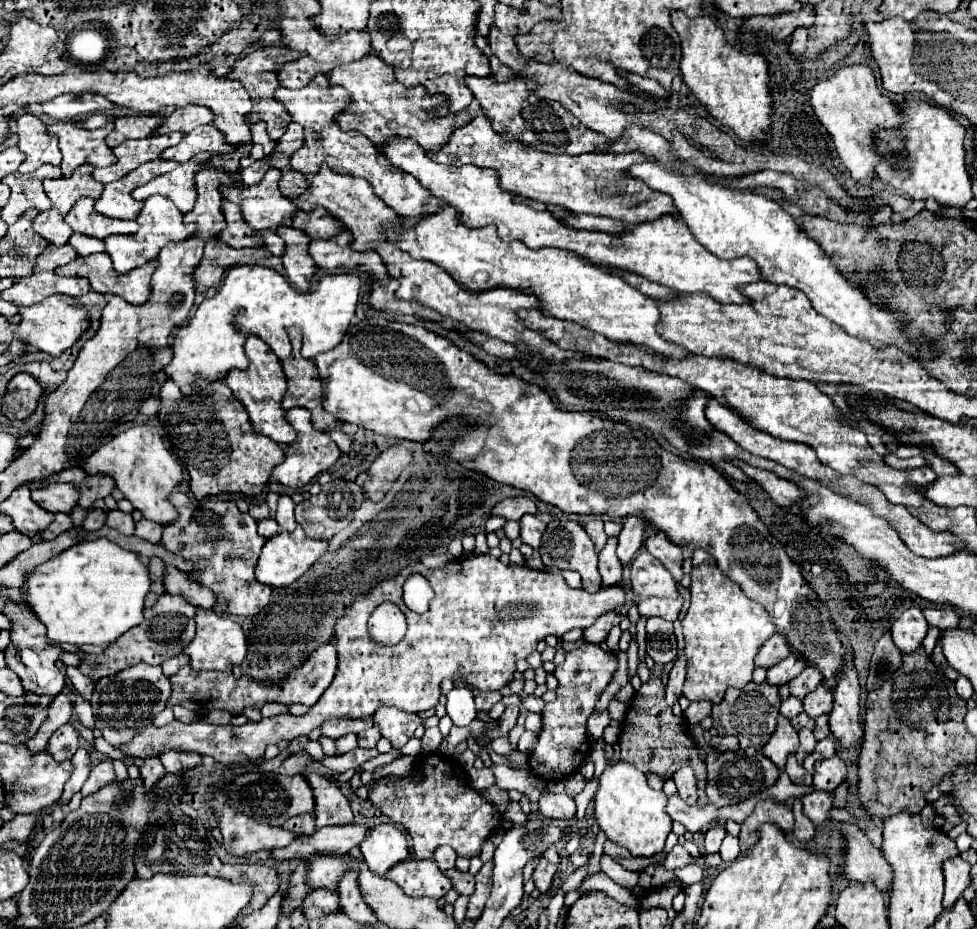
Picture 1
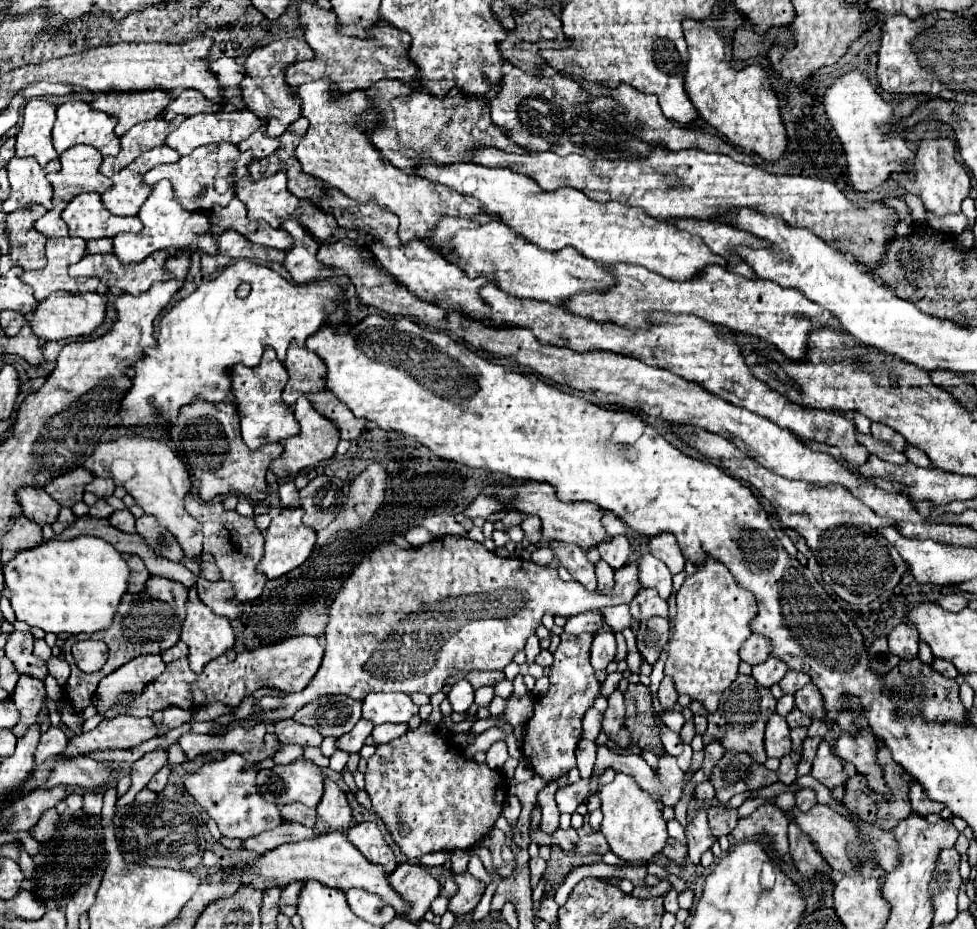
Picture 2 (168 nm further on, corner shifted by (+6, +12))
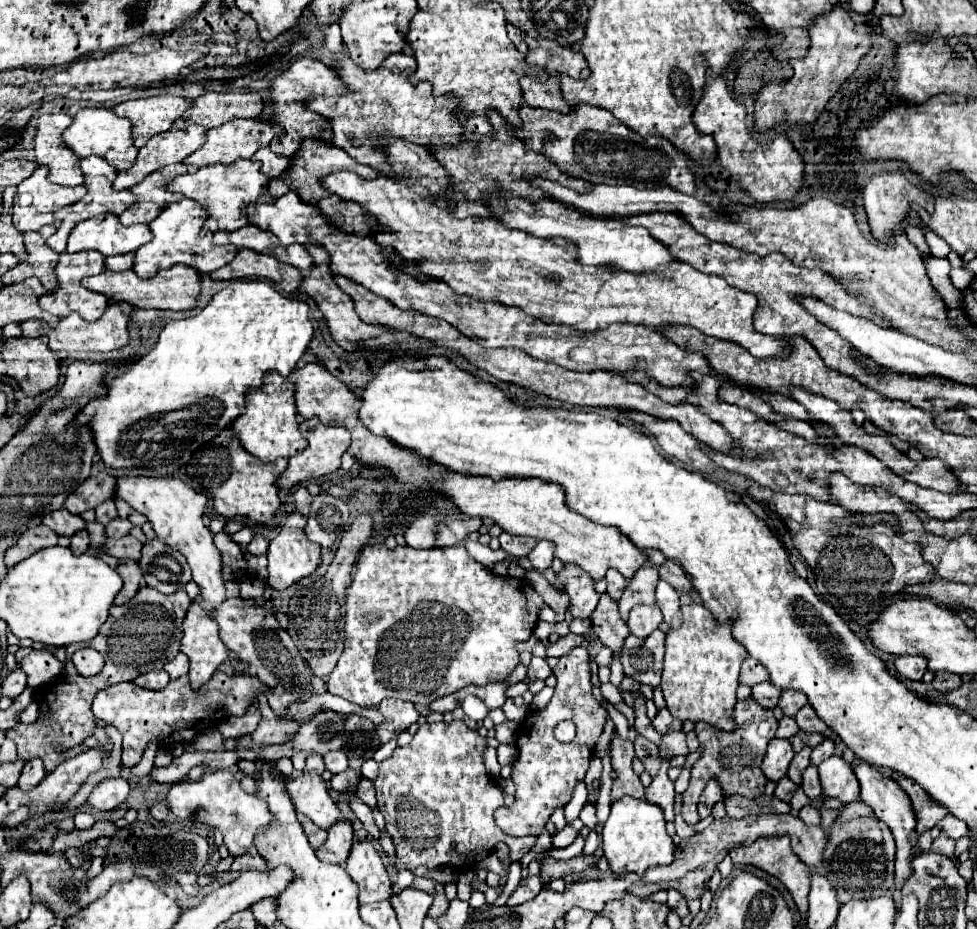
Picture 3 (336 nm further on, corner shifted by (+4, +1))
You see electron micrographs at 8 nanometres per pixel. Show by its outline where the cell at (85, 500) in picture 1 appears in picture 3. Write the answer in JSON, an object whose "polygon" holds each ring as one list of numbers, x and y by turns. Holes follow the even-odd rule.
{"polygon":[[109,498,109,500,105,500,103,504,99,504,99,506,95,508,95,514,97,514,97,522,101,522,101,524,105,526,111,518,115,518,115,516,117,516,115,500,113,500,113,498]]}

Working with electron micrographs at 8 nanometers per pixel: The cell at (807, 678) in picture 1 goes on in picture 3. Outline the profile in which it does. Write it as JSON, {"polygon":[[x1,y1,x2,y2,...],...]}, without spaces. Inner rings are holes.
{"polygon":[[783,690,779,706,783,710,785,716,795,716,799,708,803,708,807,704,807,696,803,696,803,692,791,692,791,690]]}

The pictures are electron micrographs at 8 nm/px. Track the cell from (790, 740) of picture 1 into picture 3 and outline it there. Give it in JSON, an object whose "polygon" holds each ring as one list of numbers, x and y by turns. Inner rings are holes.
{"polygon":[[773,738,769,748,767,748,767,754,765,754,765,760,761,764,763,768,763,774,767,776,767,780,781,780,783,776,787,776,787,768,793,760,795,752,791,748,791,742,785,740,785,738]]}

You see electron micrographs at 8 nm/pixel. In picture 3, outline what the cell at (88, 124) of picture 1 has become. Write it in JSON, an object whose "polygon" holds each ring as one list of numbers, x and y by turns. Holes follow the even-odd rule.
{"polygon":[[151,96,127,100,113,106,117,116,127,116,133,128,133,142,141,148,151,136,165,132,191,106,193,100,179,96]]}

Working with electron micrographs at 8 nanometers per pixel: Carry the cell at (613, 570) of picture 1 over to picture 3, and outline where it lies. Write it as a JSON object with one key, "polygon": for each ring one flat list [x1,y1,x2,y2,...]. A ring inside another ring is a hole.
{"polygon":[[605,592,601,594,601,600,591,616,593,620,593,630,597,634,597,638,611,650,621,650,623,640,629,636,629,628,627,622,621,620,619,610,617,610,617,602,611,600,611,596]]}

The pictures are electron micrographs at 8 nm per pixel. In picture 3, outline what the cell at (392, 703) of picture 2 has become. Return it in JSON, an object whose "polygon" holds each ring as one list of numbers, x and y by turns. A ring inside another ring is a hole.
{"polygon":[[385,698,379,704,379,712,383,716,383,722,377,724,377,736,381,742,389,742,397,732,407,730,419,718,419,712,411,702,393,698]]}

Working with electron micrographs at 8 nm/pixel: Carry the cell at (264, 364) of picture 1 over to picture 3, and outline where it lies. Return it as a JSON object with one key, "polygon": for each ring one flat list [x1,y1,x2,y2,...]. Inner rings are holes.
{"polygon":[[271,370,263,378,261,388,251,388,245,394,245,414,239,416,231,428,235,436,241,440,243,448,263,462,273,462,277,458,291,458,307,446,307,440,299,432,299,424,295,420,295,404,293,404,295,386,279,376,279,372]]}

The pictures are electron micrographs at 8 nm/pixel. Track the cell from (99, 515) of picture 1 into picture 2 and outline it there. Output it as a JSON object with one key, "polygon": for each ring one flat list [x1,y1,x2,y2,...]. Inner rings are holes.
{"polygon":[[99,499,93,507,91,507,91,511,89,511,89,515,93,515,93,517,103,517,103,519,109,519,111,515,113,515,113,507,107,503,107,501,103,501,103,499]]}

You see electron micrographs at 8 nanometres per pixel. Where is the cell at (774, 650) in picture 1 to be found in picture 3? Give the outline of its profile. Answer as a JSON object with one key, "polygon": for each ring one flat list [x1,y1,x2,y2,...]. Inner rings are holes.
{"polygon":[[747,656,741,664,741,676,739,676,739,682,741,684,747,684,747,686,755,686,759,682,767,682,769,680,769,674,765,670,763,664,759,664,755,658]]}

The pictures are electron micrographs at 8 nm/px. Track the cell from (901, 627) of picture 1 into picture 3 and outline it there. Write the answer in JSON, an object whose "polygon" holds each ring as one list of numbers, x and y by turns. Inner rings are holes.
{"polygon":[[901,654,895,658,895,668,903,678,909,680,921,680,923,674,927,672,927,658,925,656,911,656,911,654]]}

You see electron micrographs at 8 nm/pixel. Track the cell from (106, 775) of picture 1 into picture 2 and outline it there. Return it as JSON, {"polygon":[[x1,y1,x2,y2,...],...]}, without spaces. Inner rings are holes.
{"polygon":[[89,791,83,795,85,799,85,811,87,815,99,815,101,813,101,805,103,805,103,793,101,791]]}

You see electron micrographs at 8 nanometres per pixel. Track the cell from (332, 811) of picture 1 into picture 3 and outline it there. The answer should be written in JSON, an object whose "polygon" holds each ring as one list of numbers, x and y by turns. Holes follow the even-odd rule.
{"polygon":[[339,820,329,828,325,844,317,850,317,858,331,864,343,864,353,844,353,828,349,820]]}

